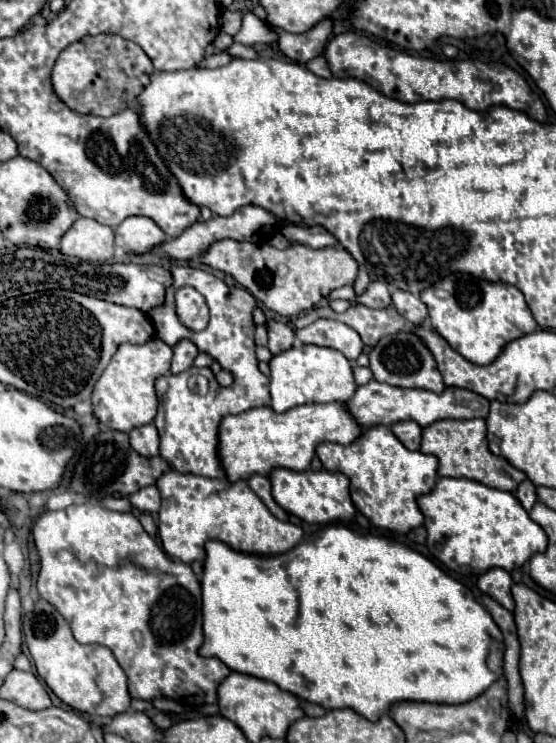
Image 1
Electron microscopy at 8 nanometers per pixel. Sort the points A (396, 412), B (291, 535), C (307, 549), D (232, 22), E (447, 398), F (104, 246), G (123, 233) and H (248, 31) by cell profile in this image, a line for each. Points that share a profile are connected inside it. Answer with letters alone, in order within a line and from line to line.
A E
B
C
D
F
G
H

